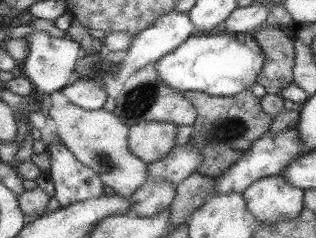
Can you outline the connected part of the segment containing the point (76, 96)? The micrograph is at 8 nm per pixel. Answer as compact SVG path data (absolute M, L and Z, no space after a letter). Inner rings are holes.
M75 79L73 83L61 88L59 93L65 97L67 103L73 103L85 111L102 109L107 97L106 87L101 87L97 79L95 81Z

